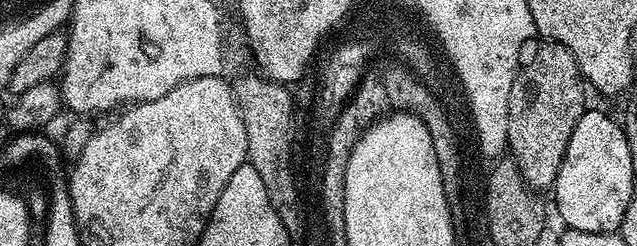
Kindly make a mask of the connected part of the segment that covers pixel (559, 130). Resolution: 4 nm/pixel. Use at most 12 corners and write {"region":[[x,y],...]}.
{"region":[[542,39],[511,82],[507,134],[549,190],[587,110],[571,50]]}

